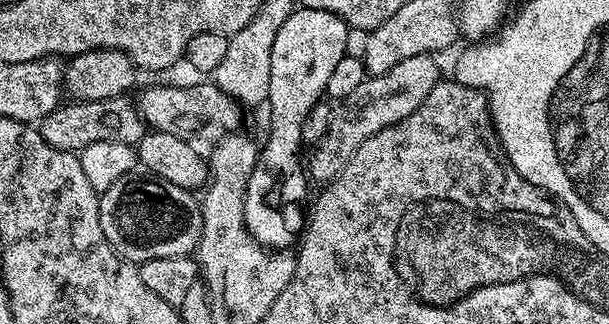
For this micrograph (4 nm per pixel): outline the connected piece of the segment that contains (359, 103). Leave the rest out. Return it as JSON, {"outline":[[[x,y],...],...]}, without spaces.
{"outline":[[[433,54],[412,56],[409,60],[400,60],[396,68],[388,68],[383,74],[372,74],[366,77],[352,92],[352,96],[341,99],[334,106],[334,115],[330,117],[330,126],[325,136],[317,139],[314,155],[308,158],[308,174],[318,184],[325,184],[337,178],[338,174],[348,164],[348,160],[368,140],[368,136],[376,136],[384,128],[412,116],[416,108],[432,92],[432,88],[440,81],[438,75],[439,59]]]}

